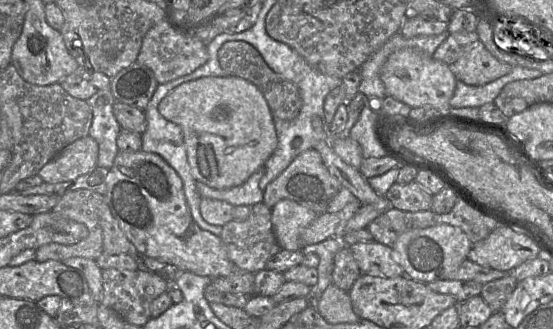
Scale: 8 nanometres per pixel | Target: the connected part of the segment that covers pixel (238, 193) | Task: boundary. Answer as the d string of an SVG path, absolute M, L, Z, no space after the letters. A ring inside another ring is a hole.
M263 165L239 186L218 190L197 181L196 188L202 198L226 201L234 207L252 206L263 202L263 192L259 188L259 182L264 173Z

